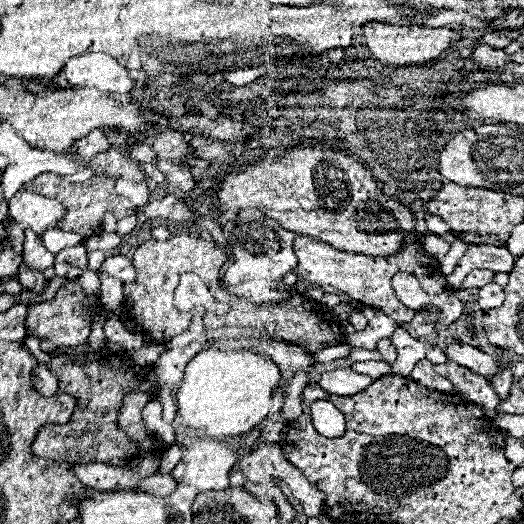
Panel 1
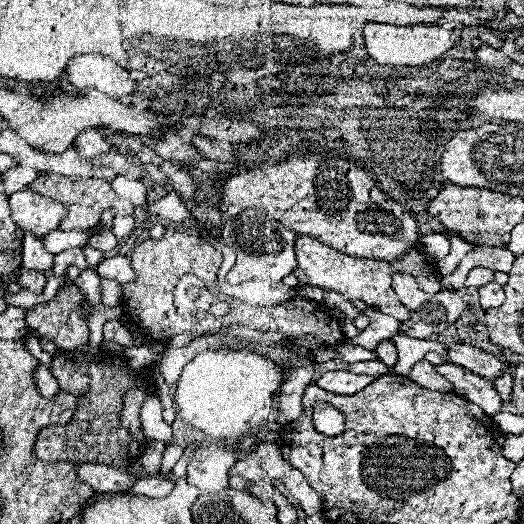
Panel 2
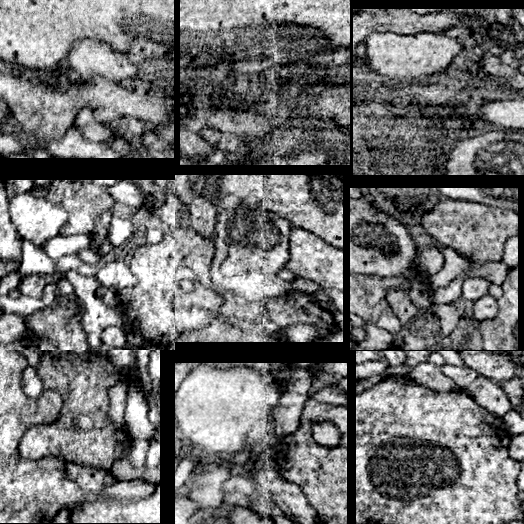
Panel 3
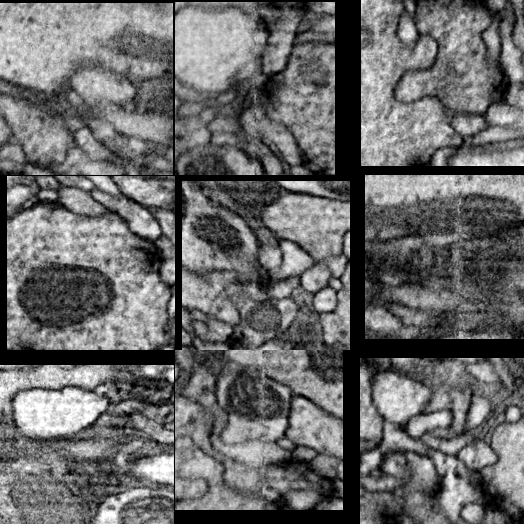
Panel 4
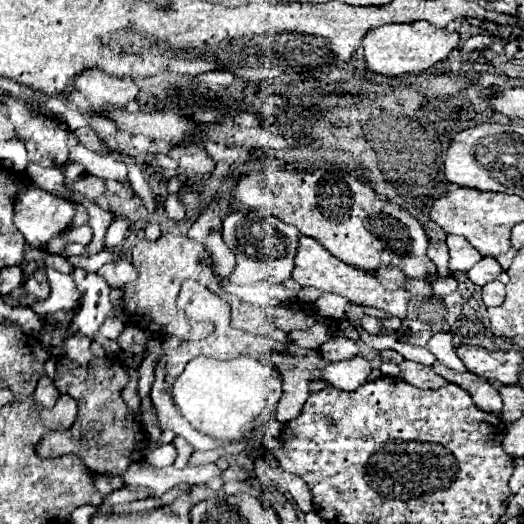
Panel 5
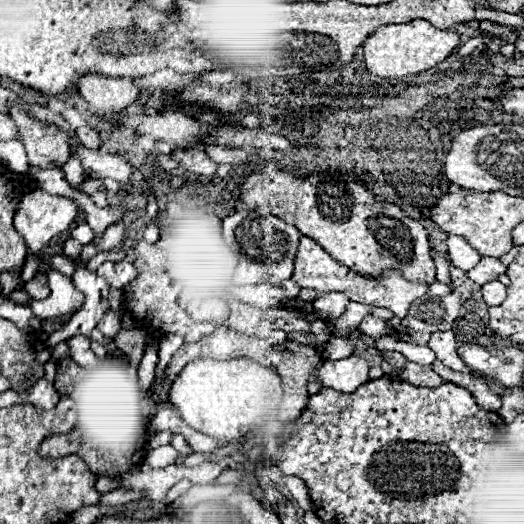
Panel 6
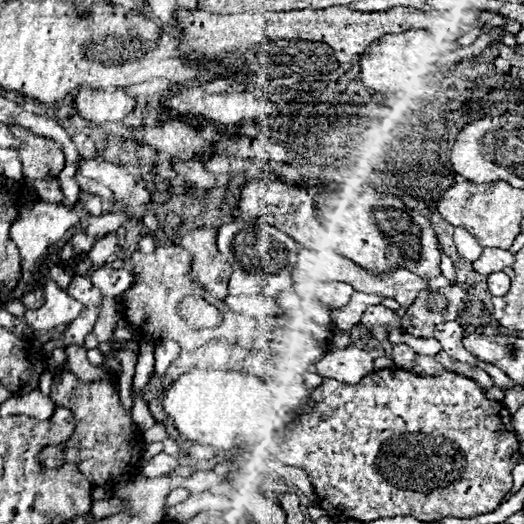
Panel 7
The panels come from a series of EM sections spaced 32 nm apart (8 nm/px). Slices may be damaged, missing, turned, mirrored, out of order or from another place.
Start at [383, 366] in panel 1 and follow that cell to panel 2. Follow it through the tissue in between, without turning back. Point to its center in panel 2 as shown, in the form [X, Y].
[377, 369]

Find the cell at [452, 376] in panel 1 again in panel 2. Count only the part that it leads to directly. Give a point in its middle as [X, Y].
[479, 391]

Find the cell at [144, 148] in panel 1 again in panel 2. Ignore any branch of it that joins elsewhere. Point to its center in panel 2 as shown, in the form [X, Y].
[147, 156]

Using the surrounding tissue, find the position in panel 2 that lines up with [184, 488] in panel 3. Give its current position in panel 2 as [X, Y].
[186, 474]

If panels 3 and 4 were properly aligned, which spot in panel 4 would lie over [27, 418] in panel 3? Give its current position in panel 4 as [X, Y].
[403, 62]

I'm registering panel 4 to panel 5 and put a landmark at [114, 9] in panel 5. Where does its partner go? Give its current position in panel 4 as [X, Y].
[112, 11]

